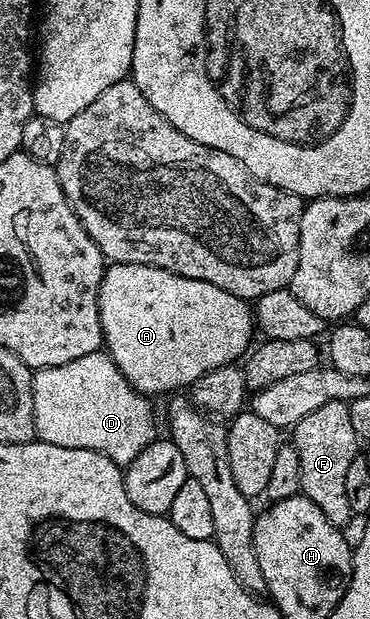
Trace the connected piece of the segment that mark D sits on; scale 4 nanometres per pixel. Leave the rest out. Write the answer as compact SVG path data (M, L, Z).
M99 350L64 366L40 368L33 377L34 431L45 444L96 450L125 466L156 439L151 401L126 381L109 352Z

